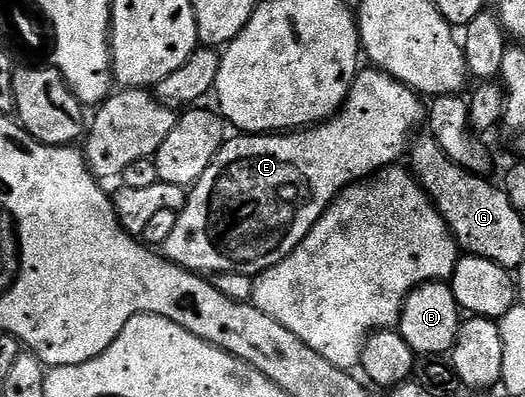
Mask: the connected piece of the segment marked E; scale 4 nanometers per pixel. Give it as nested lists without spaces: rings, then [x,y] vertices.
[[[362,70],[358,74],[340,111],[333,118],[326,119],[323,123],[298,129],[292,133],[241,133],[236,136],[238,139],[233,139],[233,137],[226,138],[220,153],[214,157],[213,164],[197,178],[196,183],[192,184],[191,190],[188,192],[185,200],[185,207],[179,212],[175,221],[175,230],[171,233],[171,237],[167,237],[167,241],[163,245],[165,258],[170,259],[173,263],[178,263],[180,267],[186,267],[189,271],[204,273],[209,277],[222,275],[223,273],[243,273],[244,275],[254,277],[260,276],[267,269],[279,265],[279,261],[283,261],[296,249],[303,241],[303,237],[307,237],[307,233],[311,233],[315,221],[319,221],[319,217],[323,217],[323,213],[328,209],[330,203],[342,191],[352,187],[354,183],[360,183],[370,177],[376,176],[384,168],[394,166],[400,160],[397,158],[404,151],[406,154],[410,150],[411,138],[409,139],[409,134],[420,123],[422,126],[426,122],[427,107],[423,102],[422,96],[412,91],[407,85],[400,83],[395,77],[388,75],[386,71],[368,70]]]

